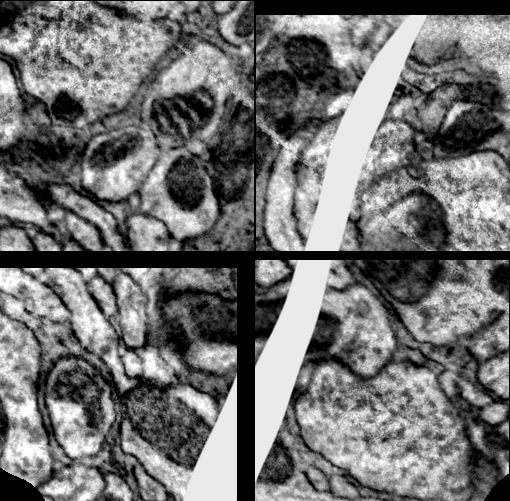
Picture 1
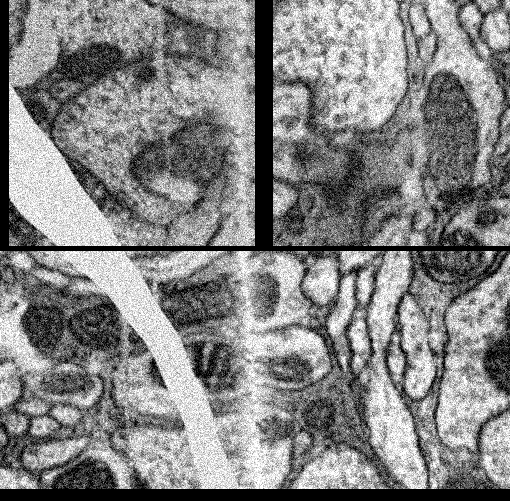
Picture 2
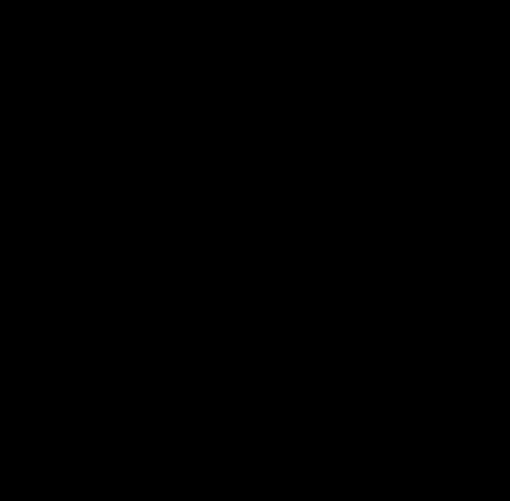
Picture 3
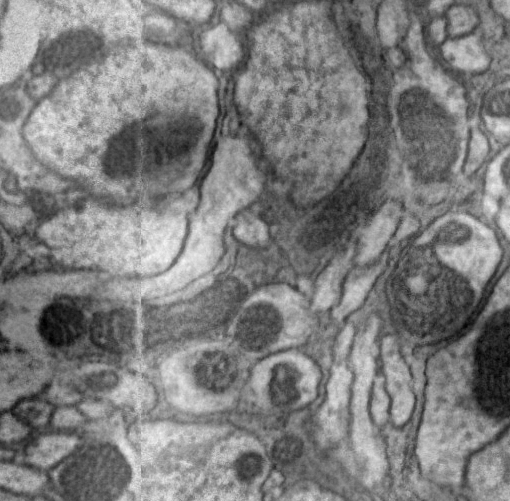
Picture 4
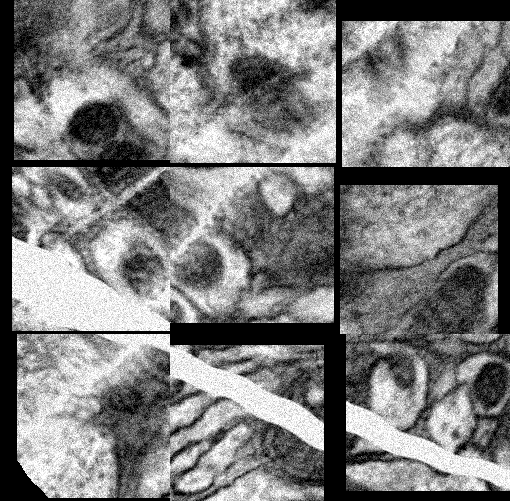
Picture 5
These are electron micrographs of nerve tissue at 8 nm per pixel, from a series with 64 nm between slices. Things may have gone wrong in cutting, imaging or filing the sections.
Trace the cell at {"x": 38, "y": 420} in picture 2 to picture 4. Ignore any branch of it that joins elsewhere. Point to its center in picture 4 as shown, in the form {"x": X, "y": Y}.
{"x": 66, "y": 418}

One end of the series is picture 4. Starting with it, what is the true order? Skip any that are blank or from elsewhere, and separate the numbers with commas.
4, 5, 2, 1

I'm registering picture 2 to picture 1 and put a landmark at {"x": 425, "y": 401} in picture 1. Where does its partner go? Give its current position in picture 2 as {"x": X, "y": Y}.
{"x": 292, "y": 23}

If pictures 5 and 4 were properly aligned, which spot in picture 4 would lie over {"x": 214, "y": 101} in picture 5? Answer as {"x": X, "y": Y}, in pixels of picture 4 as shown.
{"x": 126, "y": 208}

